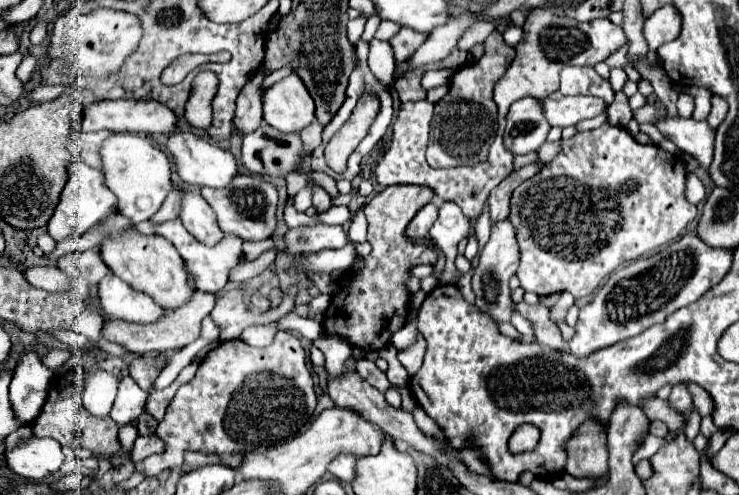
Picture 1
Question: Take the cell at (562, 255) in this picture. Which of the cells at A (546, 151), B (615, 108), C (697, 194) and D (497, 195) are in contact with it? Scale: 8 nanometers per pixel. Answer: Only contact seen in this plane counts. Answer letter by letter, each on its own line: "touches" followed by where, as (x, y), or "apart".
A: touches (554, 155)
B: touches (615, 124)
C: touches (684, 195)
D: touches (517, 186)

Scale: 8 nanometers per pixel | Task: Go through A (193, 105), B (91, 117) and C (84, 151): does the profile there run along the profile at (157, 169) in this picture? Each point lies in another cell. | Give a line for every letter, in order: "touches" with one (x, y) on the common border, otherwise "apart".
A: apart
B: touches (133, 133)
C: touches (98, 151)

